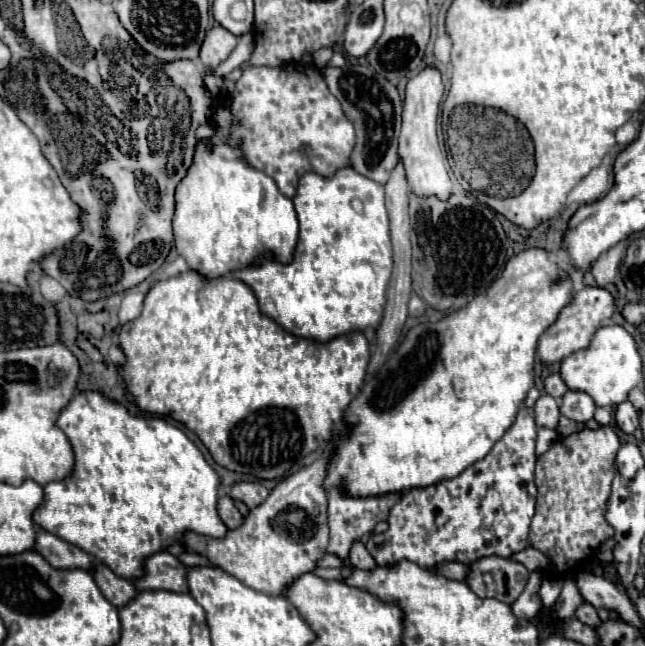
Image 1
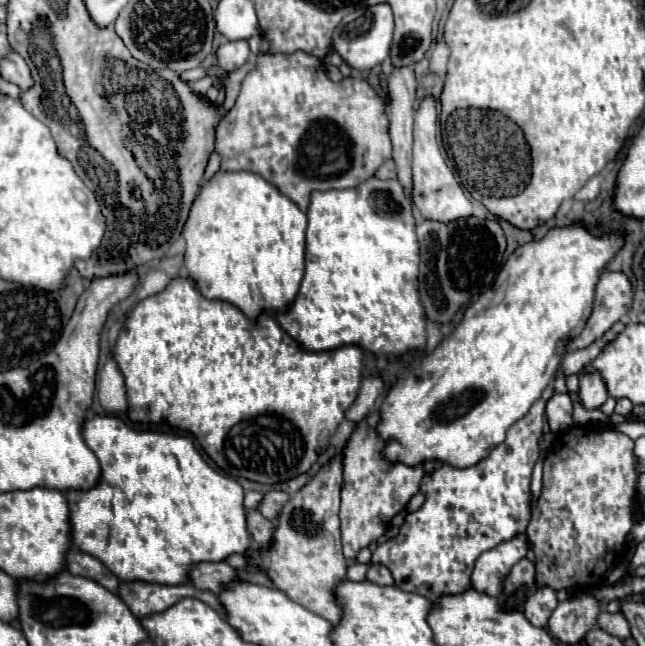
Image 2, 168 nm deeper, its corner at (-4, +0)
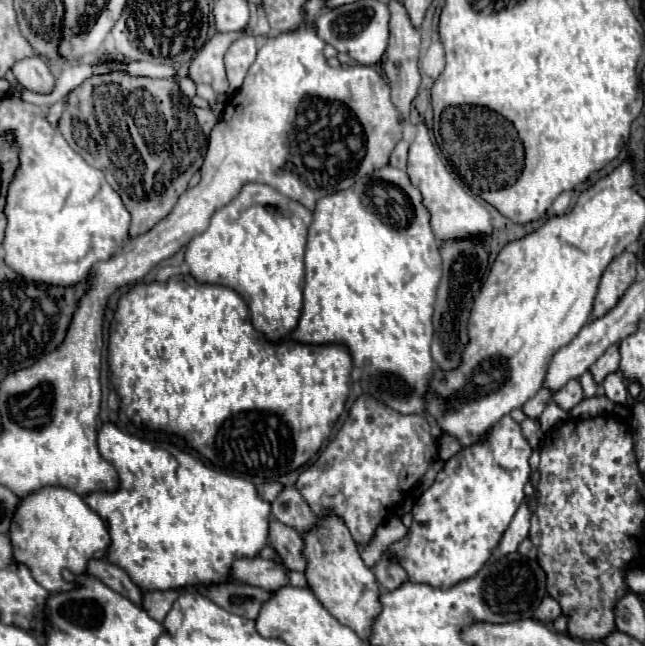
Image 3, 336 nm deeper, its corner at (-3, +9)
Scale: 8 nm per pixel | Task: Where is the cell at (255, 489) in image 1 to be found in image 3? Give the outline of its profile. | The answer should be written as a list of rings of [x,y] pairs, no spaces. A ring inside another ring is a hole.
[[[284,488],[272,502],[272,514],[286,526],[296,528],[300,534],[310,532],[316,526],[316,516],[296,488]]]

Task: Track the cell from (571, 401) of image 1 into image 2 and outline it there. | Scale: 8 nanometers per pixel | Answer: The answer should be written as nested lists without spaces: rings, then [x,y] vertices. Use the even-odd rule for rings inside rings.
[[[583,373],[579,375],[579,401],[585,409],[601,409],[607,401],[607,389],[599,377],[599,373]]]

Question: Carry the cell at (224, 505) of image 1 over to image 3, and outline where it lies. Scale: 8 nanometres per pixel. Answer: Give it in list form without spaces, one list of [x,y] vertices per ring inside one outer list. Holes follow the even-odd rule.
[[[272,520],[270,522],[270,544],[276,548],[282,562],[290,570],[296,570],[296,572],[306,570],[304,540],[294,528],[290,528],[290,526],[286,526],[286,524],[278,522],[278,520]]]

